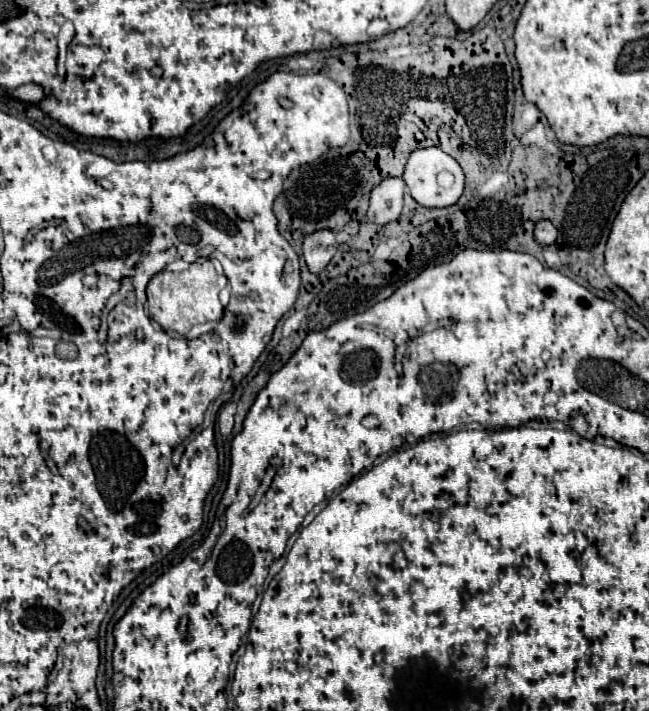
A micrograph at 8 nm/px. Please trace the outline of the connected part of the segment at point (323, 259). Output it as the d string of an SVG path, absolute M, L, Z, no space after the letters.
M318 230L304 240L304 260L310 272L322 272L336 254L336 236L332 230Z

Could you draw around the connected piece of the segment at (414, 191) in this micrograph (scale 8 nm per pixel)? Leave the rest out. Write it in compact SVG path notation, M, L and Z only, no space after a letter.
M418 148L418 150L414 150L408 158L406 172L402 178L408 186L410 196L420 206L426 206L426 208L452 206L458 202L458 198L462 196L462 190L464 190L464 172L460 168L460 164L440 148Z

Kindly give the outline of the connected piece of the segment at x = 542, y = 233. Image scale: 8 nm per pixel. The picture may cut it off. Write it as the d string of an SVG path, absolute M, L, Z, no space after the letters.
M540 220L534 228L534 238L540 246L550 246L556 242L556 228L548 220Z

